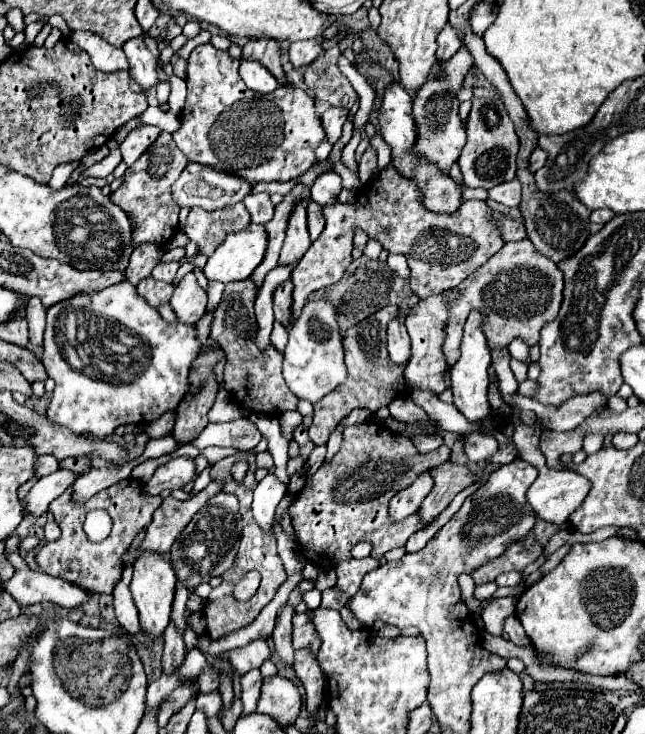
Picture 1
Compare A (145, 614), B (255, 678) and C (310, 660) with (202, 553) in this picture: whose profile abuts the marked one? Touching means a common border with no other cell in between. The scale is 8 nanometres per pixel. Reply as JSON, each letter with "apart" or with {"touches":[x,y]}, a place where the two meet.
{"A":{"touches":[172,567]},"B":"apart","C":"apart"}

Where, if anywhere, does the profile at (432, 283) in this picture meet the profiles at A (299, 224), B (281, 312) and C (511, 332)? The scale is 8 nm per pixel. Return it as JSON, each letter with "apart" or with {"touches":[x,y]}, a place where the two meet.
{"A":{"touches":[303,254]},"B":{"touches":[292,299]},"C":{"touches":[480,265]}}

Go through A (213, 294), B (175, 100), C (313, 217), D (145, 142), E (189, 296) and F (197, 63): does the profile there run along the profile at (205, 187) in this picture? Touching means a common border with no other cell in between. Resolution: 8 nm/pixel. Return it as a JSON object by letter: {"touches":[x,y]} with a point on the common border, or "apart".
{"A":"apart","B":"apart","C":"apart","D":"apart","E":"apart","F":{"touches":[223,171]}}

